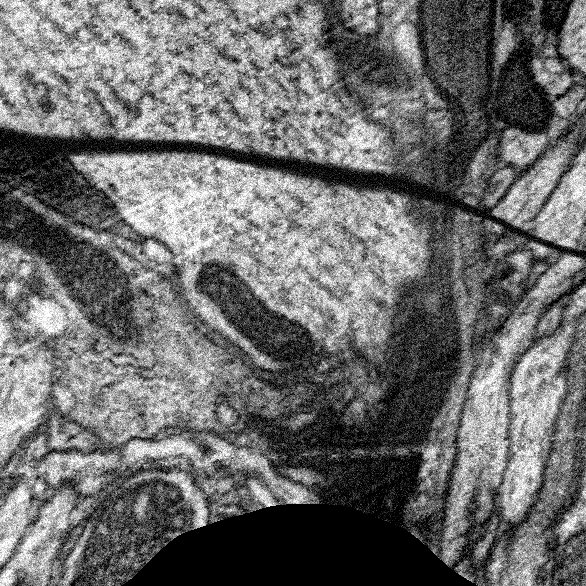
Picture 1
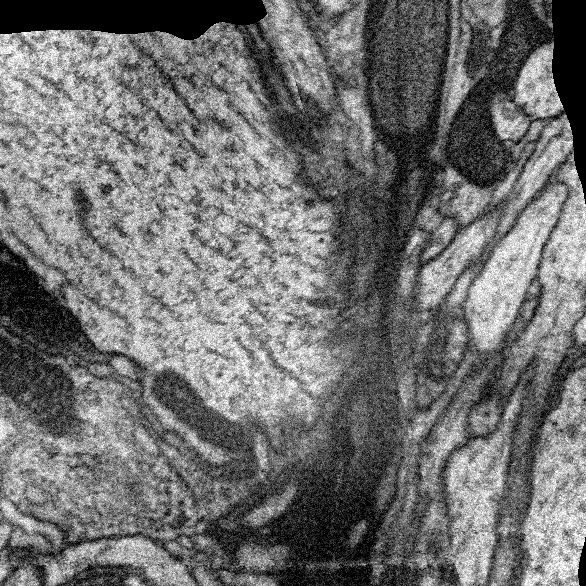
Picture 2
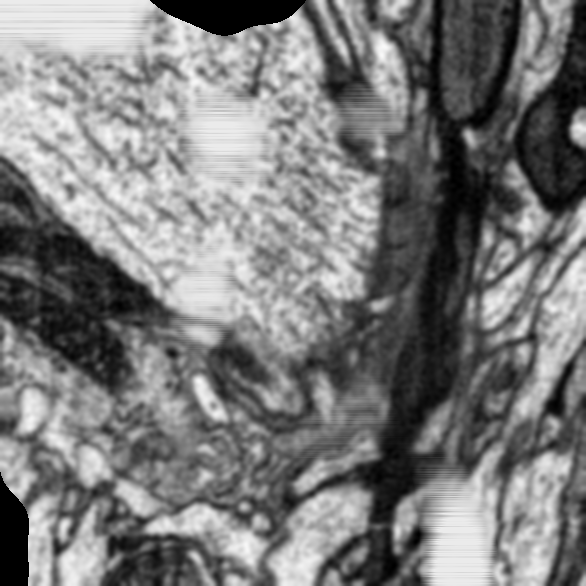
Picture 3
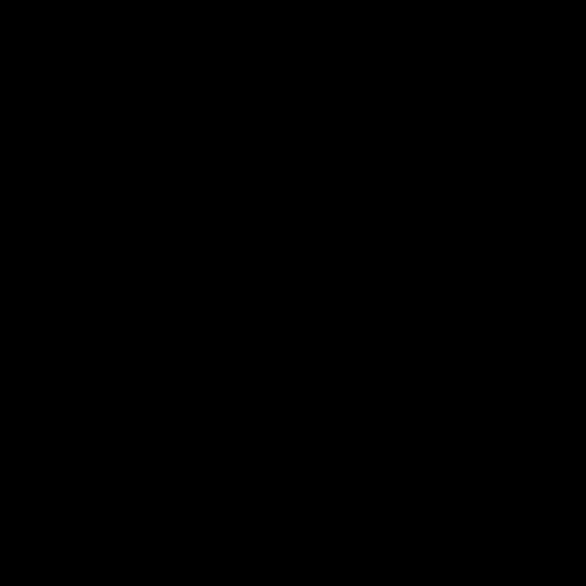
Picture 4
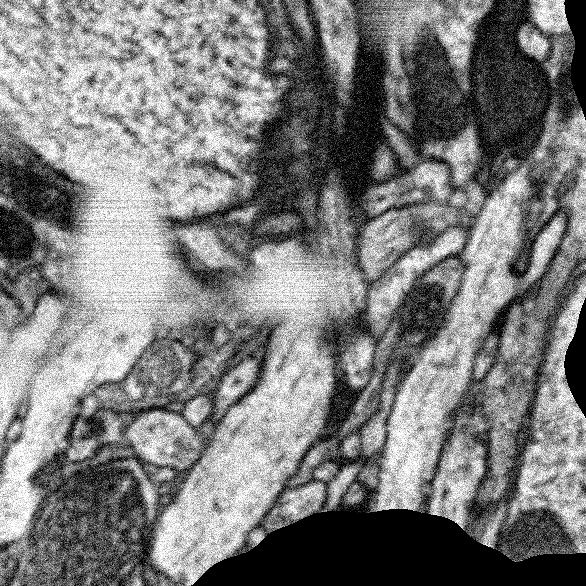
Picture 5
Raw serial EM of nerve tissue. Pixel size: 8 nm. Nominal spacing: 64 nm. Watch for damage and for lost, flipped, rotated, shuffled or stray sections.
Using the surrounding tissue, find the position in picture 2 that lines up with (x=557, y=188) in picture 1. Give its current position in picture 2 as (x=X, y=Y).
(x=506, y=230)

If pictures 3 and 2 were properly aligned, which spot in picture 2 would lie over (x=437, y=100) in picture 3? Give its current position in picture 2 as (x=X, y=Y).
(x=367, y=110)

